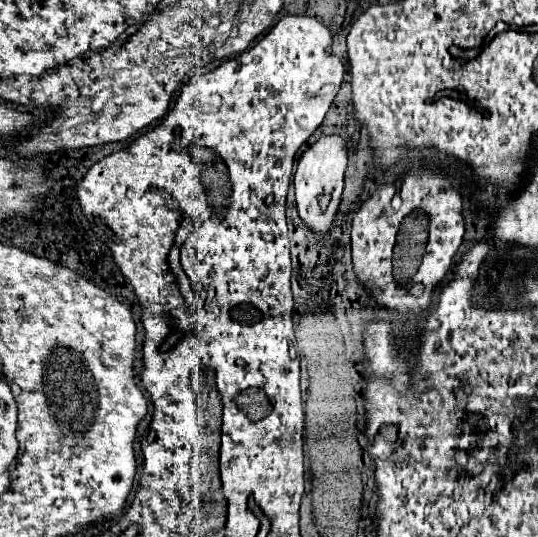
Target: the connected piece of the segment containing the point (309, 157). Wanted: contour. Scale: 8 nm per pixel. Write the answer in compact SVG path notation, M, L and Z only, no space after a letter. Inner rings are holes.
M338 136L320 138L318 142L310 144L308 150L298 160L296 174L294 174L298 216L308 226L308 230L312 230L320 240L324 240L328 236L328 232L332 230L332 224L334 224L334 218L336 218L336 212L338 212L338 206L342 200L346 162L348 162L348 146L346 146L346 140L342 140ZM322 192L332 194L332 200L330 200L330 206L326 208L326 212L320 212L320 206L318 206L318 194L322 194Z

